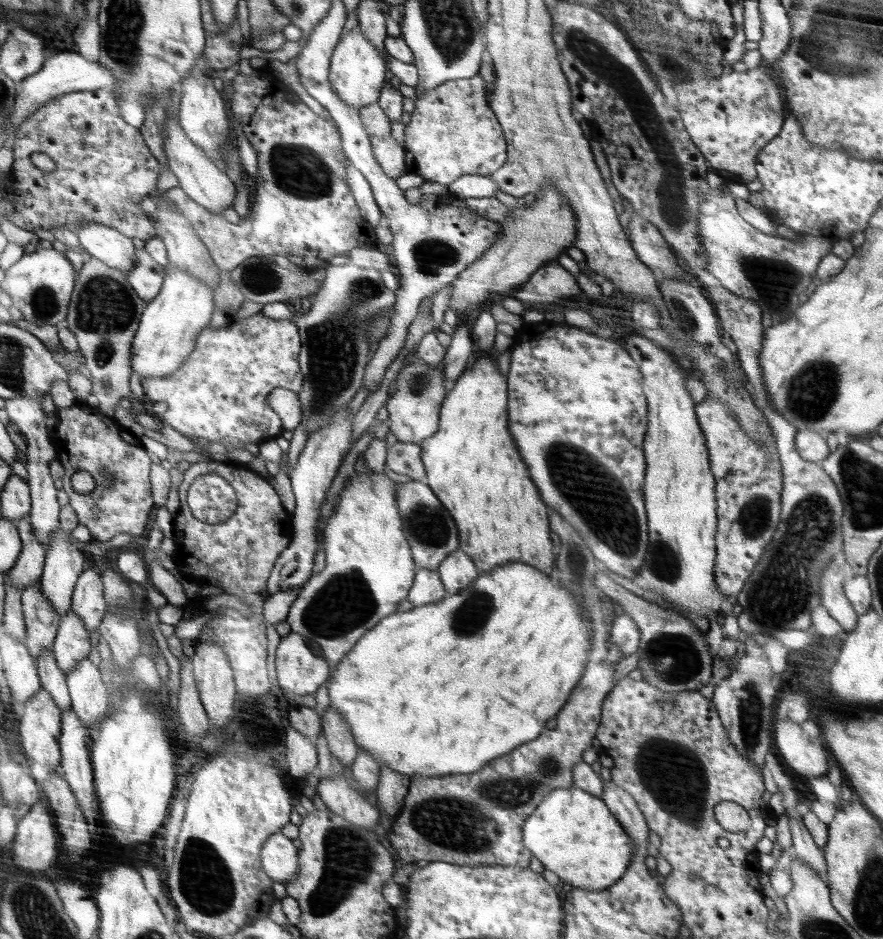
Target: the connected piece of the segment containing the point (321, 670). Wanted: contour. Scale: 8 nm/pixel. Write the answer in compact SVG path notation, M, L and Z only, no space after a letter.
M294 631L281 637L275 665L280 690L290 697L306 695L309 701L330 674L330 668L322 656L318 652L312 654L306 646L304 635Z

